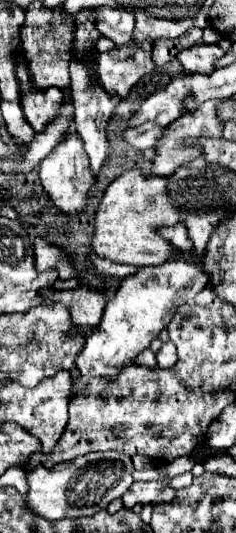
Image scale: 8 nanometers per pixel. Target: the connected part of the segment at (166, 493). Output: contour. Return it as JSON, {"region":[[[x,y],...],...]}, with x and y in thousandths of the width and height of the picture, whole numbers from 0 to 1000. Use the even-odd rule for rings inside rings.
{"region":[[[572,902],[513,936],[538,955],[564,955],[572,947],[708,944],[733,932],[742,917],[691,902]]]}

